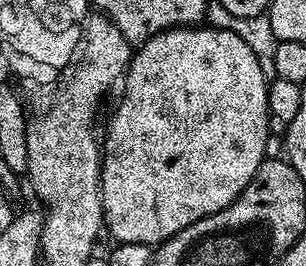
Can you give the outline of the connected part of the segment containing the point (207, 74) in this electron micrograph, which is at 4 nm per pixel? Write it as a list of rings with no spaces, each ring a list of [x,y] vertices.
[[[177,27],[165,33],[154,35],[133,52],[128,71],[122,78],[124,98],[108,125],[108,134],[102,137],[102,160],[100,162],[100,190],[104,208],[104,229],[113,237],[113,242],[125,245],[159,246],[172,238],[178,231],[190,227],[198,219],[225,209],[236,200],[236,196],[250,183],[258,167],[266,160],[264,148],[268,145],[268,83],[260,57],[248,46],[244,37],[239,37],[232,29],[204,29],[205,27]]]

